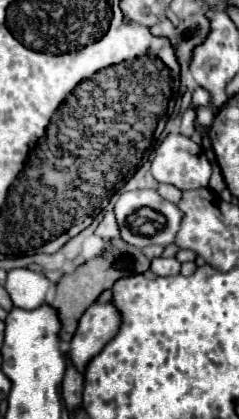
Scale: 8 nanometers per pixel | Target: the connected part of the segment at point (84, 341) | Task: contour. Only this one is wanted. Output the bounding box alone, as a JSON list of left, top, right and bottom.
[70,301,122,371]

